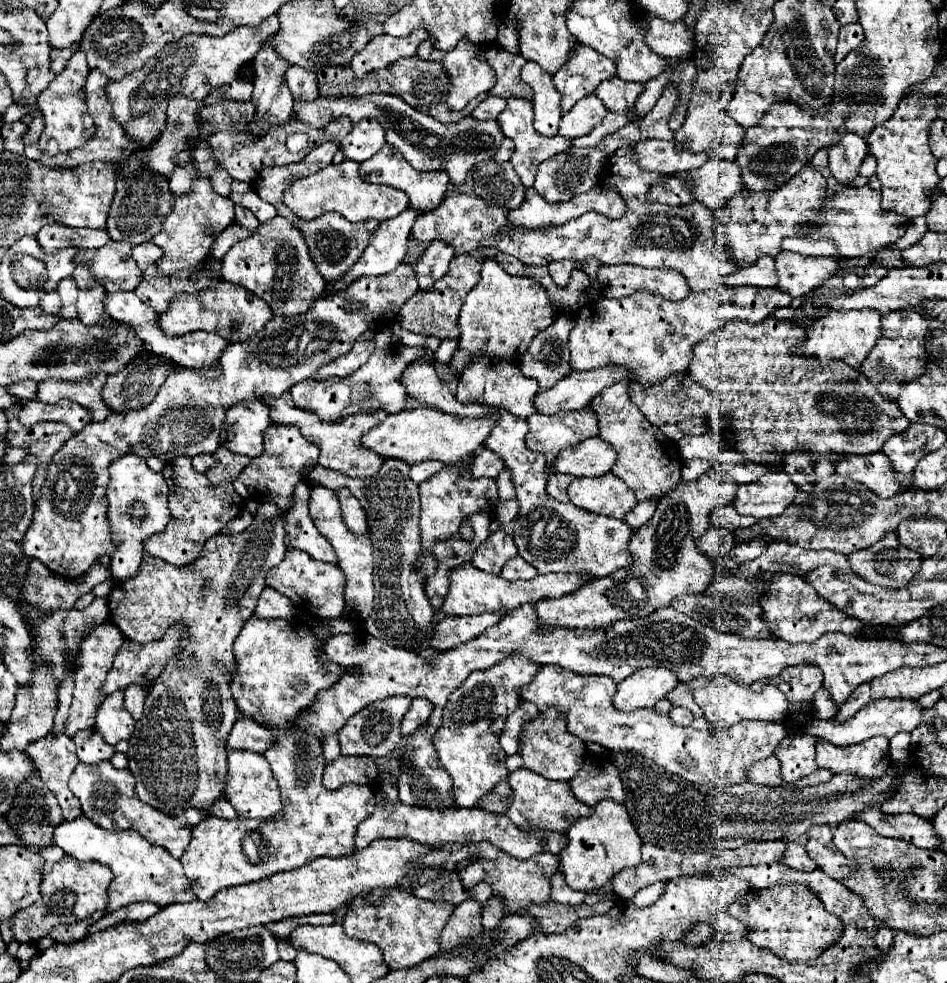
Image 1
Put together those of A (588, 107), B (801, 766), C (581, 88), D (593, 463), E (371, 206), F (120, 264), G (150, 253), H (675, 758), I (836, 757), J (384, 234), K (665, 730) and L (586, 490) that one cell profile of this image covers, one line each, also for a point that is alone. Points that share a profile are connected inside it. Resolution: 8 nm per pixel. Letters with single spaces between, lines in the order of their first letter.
A
B
C
D
E
F
G
H K
I
J
L

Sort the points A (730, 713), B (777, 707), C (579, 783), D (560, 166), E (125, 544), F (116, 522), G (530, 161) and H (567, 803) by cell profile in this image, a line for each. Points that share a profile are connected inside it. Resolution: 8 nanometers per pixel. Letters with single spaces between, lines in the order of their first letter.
A B
C
D
E F
G
H

